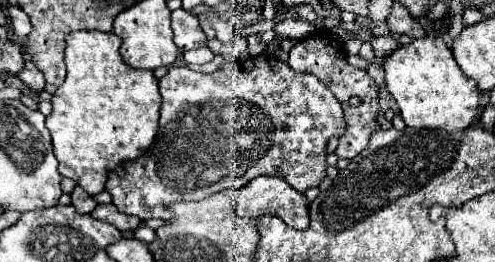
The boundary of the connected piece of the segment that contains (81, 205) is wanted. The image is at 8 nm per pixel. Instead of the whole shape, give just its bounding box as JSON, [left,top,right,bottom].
[72,186,96,214]

